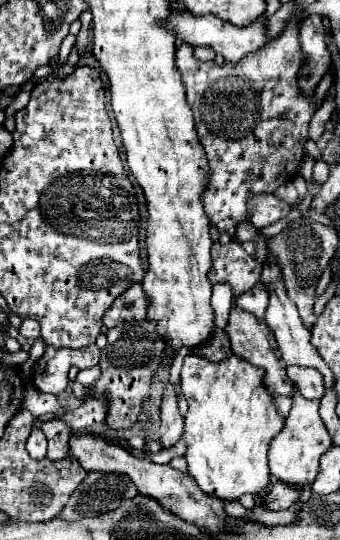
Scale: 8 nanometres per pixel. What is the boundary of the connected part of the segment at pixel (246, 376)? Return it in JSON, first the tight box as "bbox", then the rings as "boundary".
{"bbox":[181,354,285,500],"boundary":[[[187,354],[181,370],[181,392],[189,402],[189,412],[185,416],[183,440],[187,444],[187,468],[205,494],[213,494],[223,500],[239,500],[241,494],[257,494],[269,484],[267,452],[271,440],[281,432],[285,416],[279,414],[275,406],[273,392],[267,390],[263,382],[265,370],[253,366],[251,362],[231,354],[221,362],[209,362],[203,356]]]}

